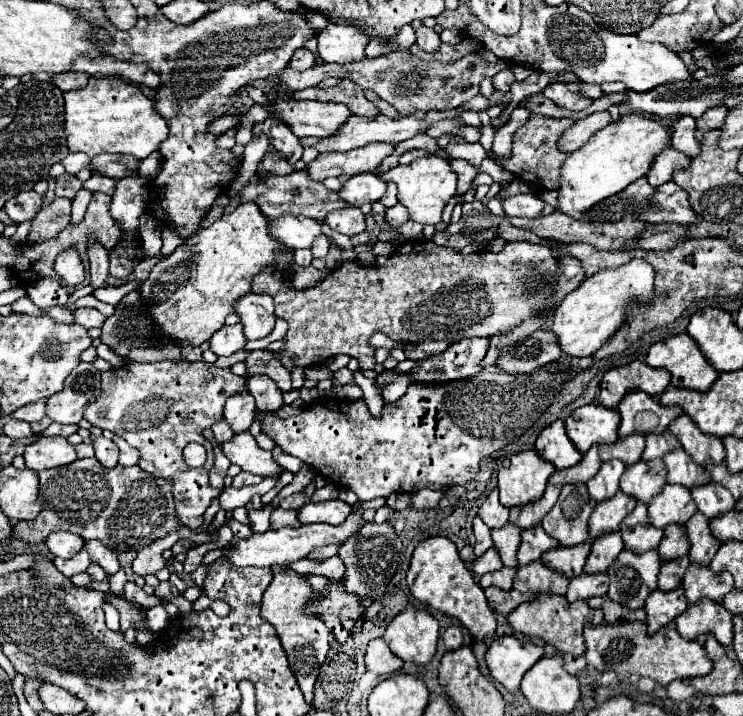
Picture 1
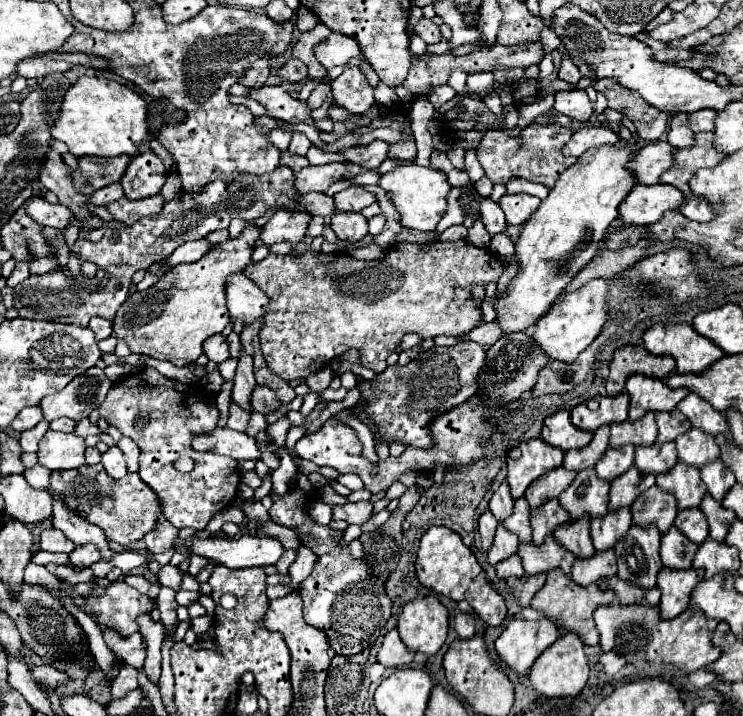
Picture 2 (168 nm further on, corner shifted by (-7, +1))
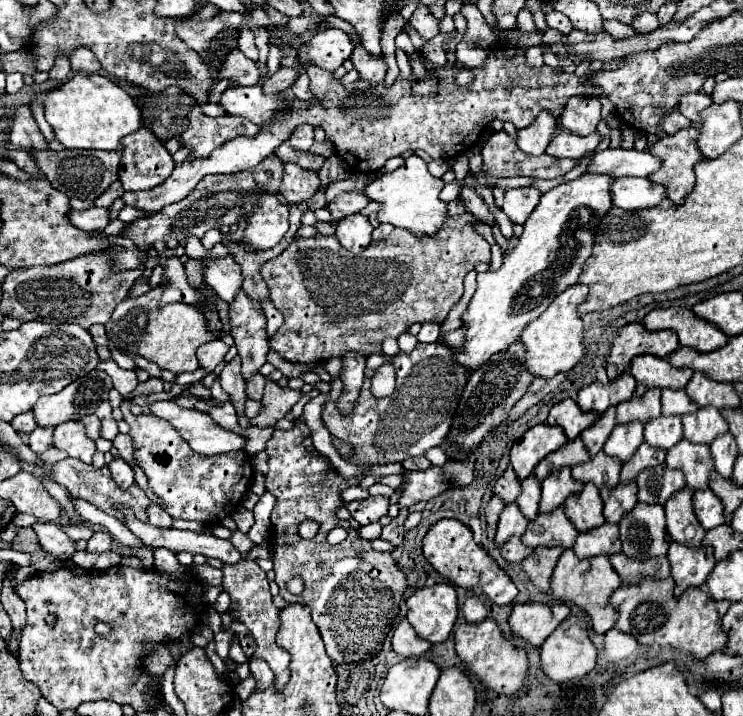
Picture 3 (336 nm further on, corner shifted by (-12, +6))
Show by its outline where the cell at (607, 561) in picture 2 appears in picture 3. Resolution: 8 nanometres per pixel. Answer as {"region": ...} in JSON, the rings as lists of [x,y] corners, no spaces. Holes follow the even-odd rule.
{"region":[[[604,523],[598,529],[592,529],[590,533],[580,533],[574,543],[576,557],[590,559],[598,555],[614,555],[620,553],[620,537],[618,537],[618,525]]]}

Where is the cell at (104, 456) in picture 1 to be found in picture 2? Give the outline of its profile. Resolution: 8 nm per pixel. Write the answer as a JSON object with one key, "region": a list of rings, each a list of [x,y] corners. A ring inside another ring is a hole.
{"region":[[[117,446],[109,448],[109,450],[101,456],[101,464],[103,464],[105,472],[107,472],[111,478],[115,478],[115,480],[119,480],[119,478],[123,478],[123,476],[127,474],[125,458],[123,458],[123,454],[121,454],[121,450],[119,450]]]}

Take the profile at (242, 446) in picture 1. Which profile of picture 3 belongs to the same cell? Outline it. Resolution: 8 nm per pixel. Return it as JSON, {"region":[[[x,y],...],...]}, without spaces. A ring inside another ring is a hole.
{"region":[[[158,401],[150,405],[150,411],[166,421],[170,421],[178,433],[188,441],[188,445],[202,455],[220,455],[228,451],[244,449],[246,437],[220,427],[210,415],[198,409],[184,409],[174,401]]]}

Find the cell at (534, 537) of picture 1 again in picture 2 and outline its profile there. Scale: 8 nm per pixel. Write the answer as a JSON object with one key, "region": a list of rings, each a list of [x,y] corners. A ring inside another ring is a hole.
{"region":[[[547,500],[541,506],[531,510],[531,526],[533,526],[533,542],[541,544],[547,534],[551,534],[559,524],[569,522],[571,516],[561,508],[559,500]]]}

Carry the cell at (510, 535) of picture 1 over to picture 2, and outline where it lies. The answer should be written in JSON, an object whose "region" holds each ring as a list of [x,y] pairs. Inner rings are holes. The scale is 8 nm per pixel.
{"region":[[[525,496],[515,500],[515,508],[513,514],[503,522],[507,526],[507,530],[515,532],[521,542],[531,542],[531,524],[529,524],[529,504],[525,500]]]}

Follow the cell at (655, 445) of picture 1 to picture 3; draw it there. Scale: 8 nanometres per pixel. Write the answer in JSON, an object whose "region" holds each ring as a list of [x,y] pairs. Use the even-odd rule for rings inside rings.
{"region":[[[664,389],[662,391],[662,415],[664,417],[670,417],[670,415],[682,417],[682,415],[688,415],[694,411],[698,411],[698,407],[688,399],[684,389],[680,389],[680,391]]]}

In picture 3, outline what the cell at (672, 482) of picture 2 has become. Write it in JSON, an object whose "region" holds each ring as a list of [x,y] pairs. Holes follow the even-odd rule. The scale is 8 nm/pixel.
{"region":[[[686,439],[666,453],[666,467],[680,469],[686,477],[688,489],[692,491],[708,489],[710,473],[714,469],[708,445],[692,445]]]}

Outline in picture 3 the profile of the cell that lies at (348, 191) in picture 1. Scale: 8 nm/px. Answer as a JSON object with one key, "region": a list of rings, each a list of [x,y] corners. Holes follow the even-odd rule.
{"region":[[[352,191],[352,193],[342,193],[338,195],[330,205],[330,213],[334,217],[334,221],[338,219],[344,219],[346,215],[354,215],[354,213],[360,213],[366,205],[368,205],[368,197],[364,197],[362,191]]]}

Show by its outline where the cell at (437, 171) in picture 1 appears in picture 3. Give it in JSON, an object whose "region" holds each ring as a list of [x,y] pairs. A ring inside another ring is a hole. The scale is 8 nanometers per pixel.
{"region":[[[410,155],[410,157],[404,159],[404,165],[398,167],[396,171],[376,177],[364,189],[364,193],[372,201],[380,201],[384,205],[382,211],[378,211],[378,221],[380,223],[390,223],[394,227],[408,229],[414,235],[418,235],[418,233],[434,235],[434,233],[440,231],[440,227],[444,223],[444,217],[448,215],[448,203],[444,203],[440,199],[440,191],[444,189],[444,185],[446,185],[444,179],[430,175],[428,163],[422,157]]]}

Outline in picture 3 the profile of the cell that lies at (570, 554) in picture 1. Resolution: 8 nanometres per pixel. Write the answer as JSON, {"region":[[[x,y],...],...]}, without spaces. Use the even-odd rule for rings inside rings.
{"region":[[[592,483],[584,485],[580,495],[568,497],[568,501],[564,503],[564,511],[570,519],[570,523],[580,533],[586,533],[586,531],[592,531],[592,529],[604,525],[600,493],[598,493],[598,487]]]}

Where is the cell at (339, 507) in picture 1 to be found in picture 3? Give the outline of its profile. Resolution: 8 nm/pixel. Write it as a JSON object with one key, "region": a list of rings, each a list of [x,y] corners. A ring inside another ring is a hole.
{"region":[[[368,497],[362,501],[352,501],[346,505],[346,509],[350,511],[350,515],[360,523],[360,525],[368,525],[378,521],[382,515],[388,513],[388,497]]]}

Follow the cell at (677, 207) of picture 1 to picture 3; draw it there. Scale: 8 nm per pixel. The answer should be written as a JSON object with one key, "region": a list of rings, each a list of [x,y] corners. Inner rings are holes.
{"region":[[[620,177],[610,187],[612,203],[620,209],[652,209],[658,207],[662,199],[666,199],[664,187],[652,183],[650,179],[640,177]]]}

